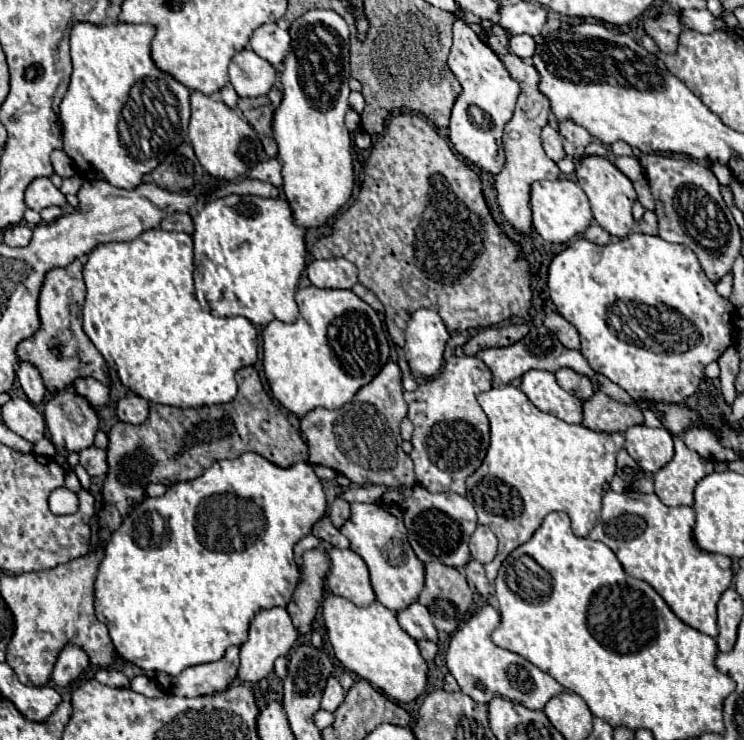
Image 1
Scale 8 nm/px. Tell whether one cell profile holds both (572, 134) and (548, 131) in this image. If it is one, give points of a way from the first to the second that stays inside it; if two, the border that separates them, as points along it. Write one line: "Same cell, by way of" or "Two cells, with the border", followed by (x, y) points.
Two cells, with the border (556, 126), (559, 131), (559, 134), (562, 136), (562, 145), (565, 149), (566, 157)

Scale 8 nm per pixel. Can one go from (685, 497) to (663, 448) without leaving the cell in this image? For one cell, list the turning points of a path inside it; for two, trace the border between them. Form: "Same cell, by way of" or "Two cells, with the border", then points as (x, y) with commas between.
Two cells, with the border (653, 476), (659, 470), (661, 470), (663, 466), (666, 466), (673, 459), (673, 437)

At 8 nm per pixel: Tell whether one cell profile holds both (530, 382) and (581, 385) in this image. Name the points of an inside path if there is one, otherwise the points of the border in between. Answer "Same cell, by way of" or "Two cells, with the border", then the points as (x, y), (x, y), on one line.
Two cells, with the border (554, 373), (559, 386), (565, 392), (573, 394), (573, 396), (582, 401)

